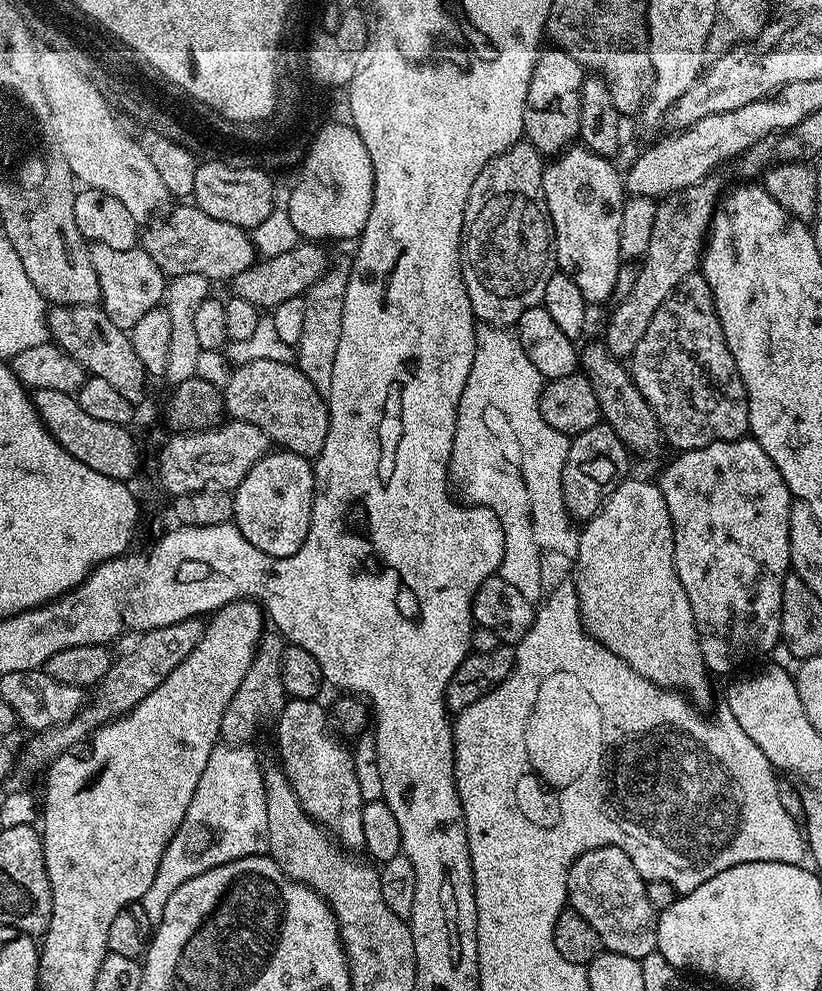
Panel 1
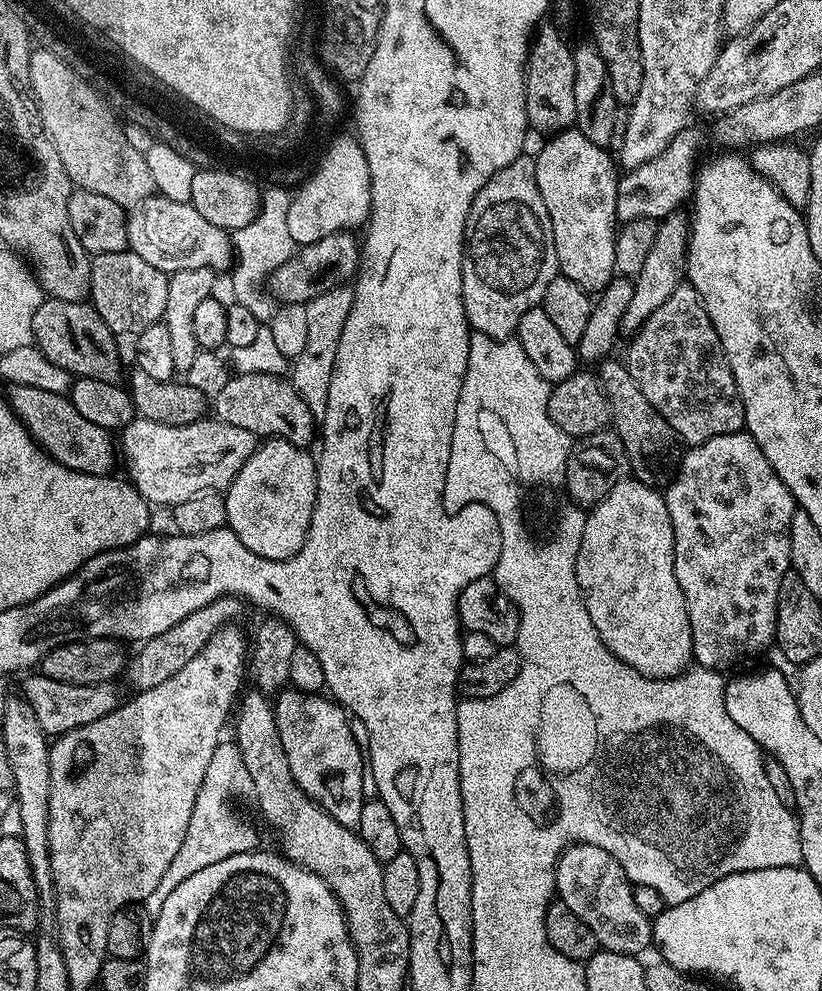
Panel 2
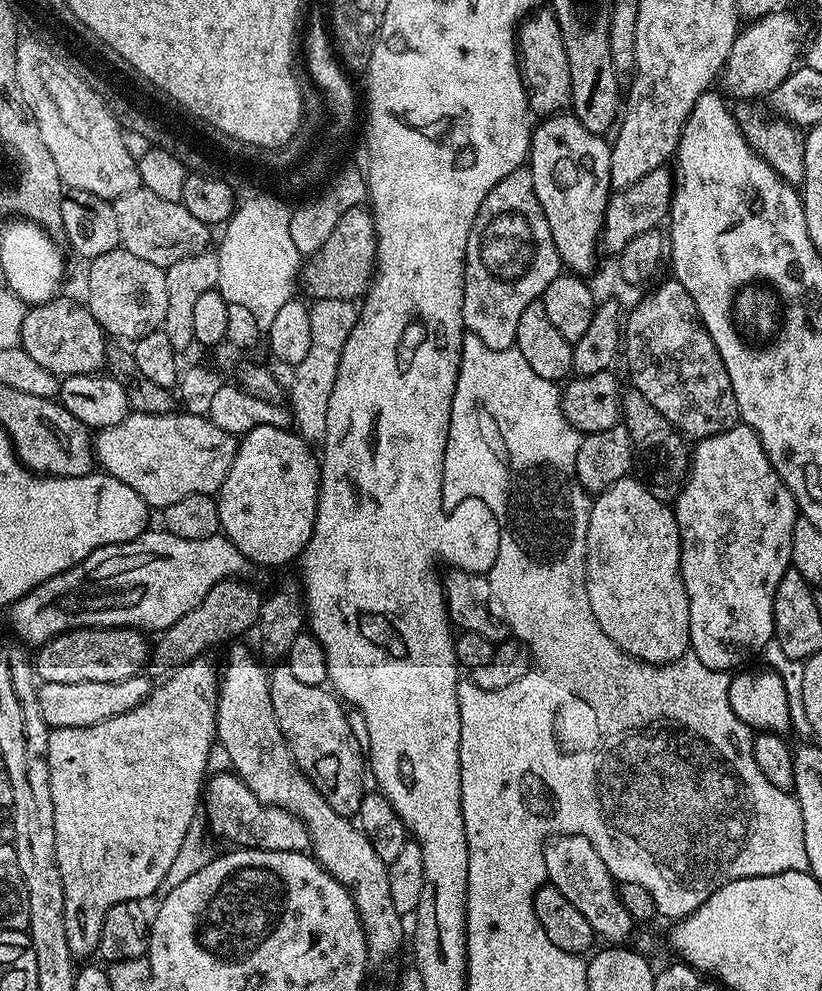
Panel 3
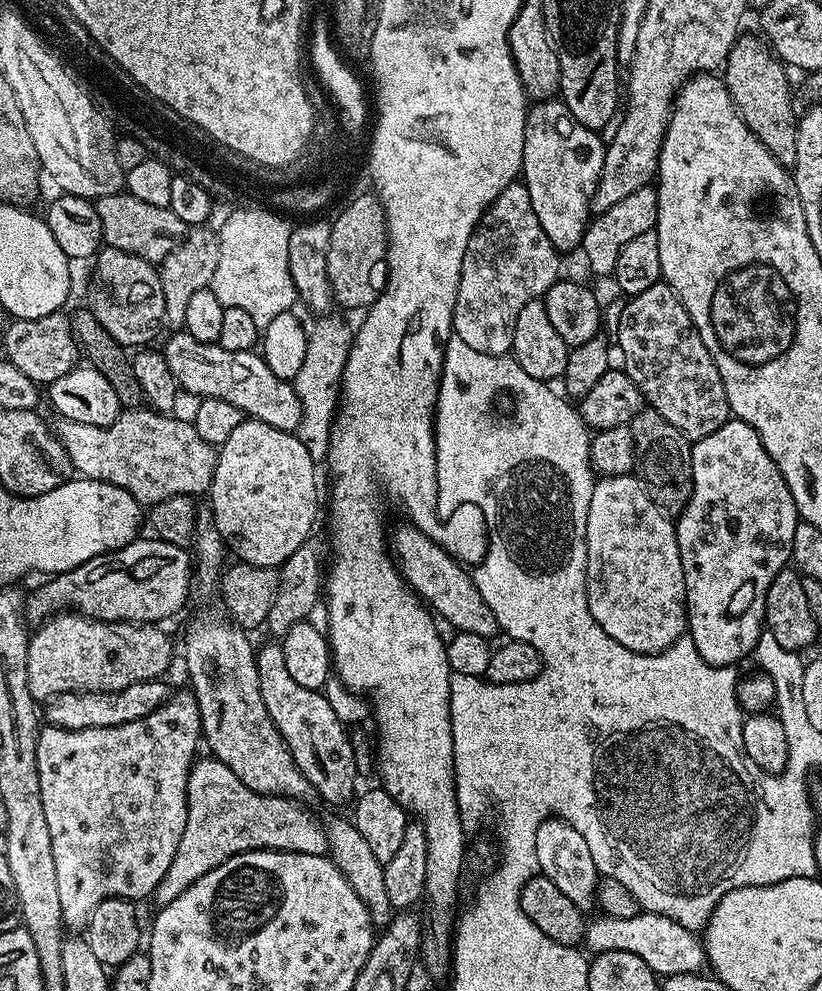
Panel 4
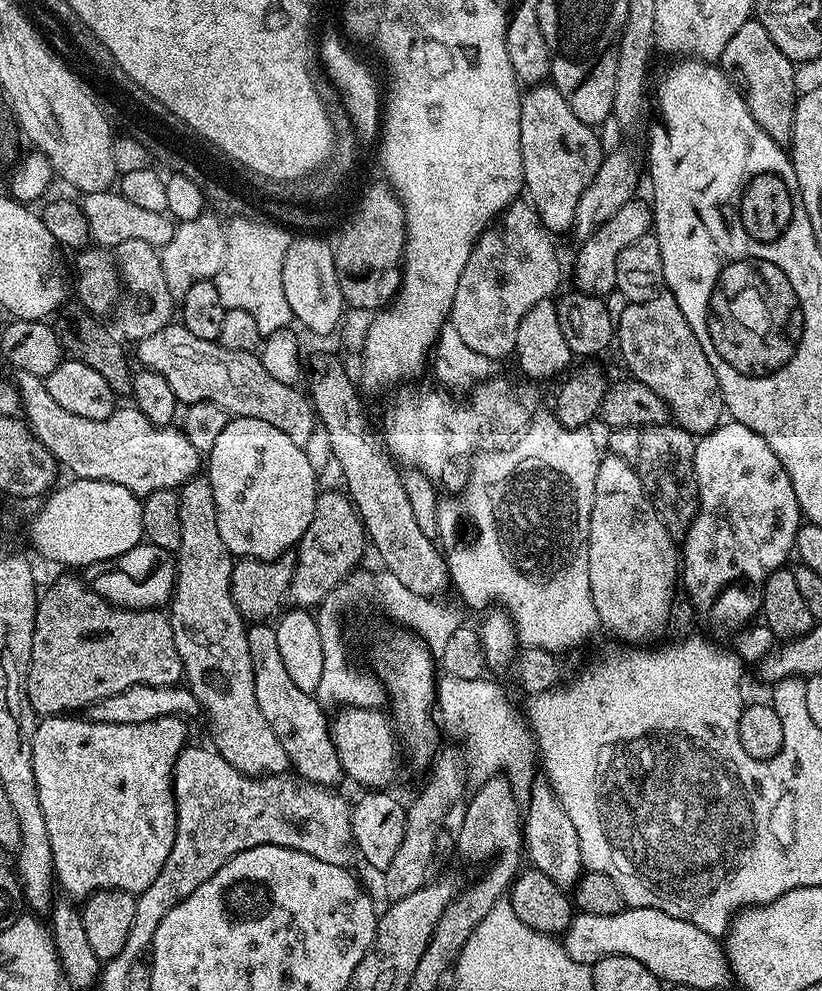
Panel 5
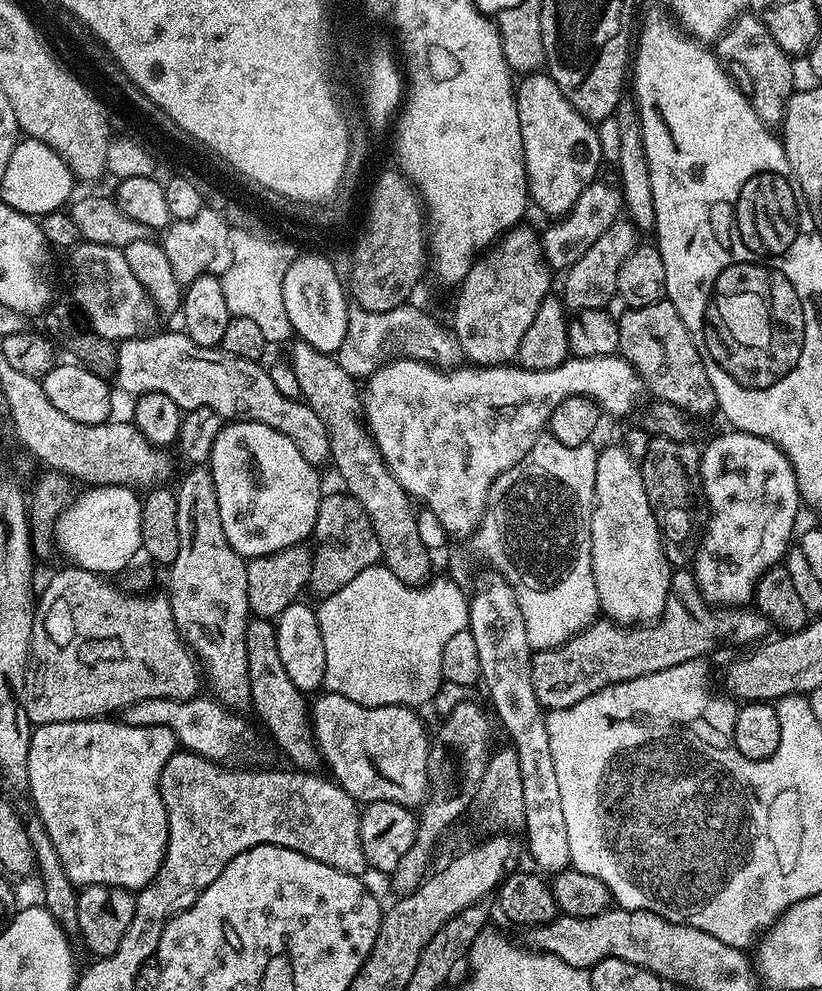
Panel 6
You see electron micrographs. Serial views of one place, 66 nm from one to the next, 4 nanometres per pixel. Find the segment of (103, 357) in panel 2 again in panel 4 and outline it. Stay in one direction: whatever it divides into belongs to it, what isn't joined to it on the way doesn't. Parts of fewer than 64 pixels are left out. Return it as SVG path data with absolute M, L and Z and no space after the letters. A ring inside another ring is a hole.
M59 311L33 320L17 319L4 332L3 355L39 386L47 386L62 378L62 374L77 367L81 359L81 341L76 341L72 324L64 315Z

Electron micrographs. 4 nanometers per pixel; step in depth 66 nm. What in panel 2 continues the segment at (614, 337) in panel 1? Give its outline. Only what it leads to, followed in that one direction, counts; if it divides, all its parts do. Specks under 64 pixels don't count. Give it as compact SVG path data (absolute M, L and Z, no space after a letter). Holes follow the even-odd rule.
M677 210L664 217L656 226L654 246L650 248L650 255L646 257L646 263L642 270L634 277L634 295L630 298L630 306L626 306L626 314L620 323L625 333L635 334L646 322L646 318L654 312L670 294L685 279L686 261L688 259L688 230L690 220L683 211Z

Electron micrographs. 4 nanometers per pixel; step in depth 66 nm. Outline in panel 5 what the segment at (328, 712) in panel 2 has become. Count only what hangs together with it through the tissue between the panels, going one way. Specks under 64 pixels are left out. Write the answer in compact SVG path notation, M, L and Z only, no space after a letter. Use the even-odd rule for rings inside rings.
M252 622L247 625L247 630L258 708L265 715L266 722L270 722L274 734L278 734L278 742L282 742L282 750L286 750L289 765L311 784L336 786L342 780L342 769L336 747L332 745L329 717L324 717L320 709L321 701L313 693L303 692L294 686L282 662L282 653L278 651L278 634L271 623Z

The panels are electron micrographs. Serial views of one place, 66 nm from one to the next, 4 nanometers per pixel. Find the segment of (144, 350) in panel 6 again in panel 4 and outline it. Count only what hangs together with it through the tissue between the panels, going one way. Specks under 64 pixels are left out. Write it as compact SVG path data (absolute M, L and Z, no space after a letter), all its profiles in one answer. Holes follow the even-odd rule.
M187 334L172 336L162 345L162 351L170 370L174 374L177 385L188 392L193 392L196 398L209 396L210 398L222 398L230 402L232 406L238 406L240 412L248 418L261 420L270 426L274 426L283 432L295 433L296 428L302 422L302 402L298 402L298 394L295 387L289 381L283 380L270 370L270 366L264 360L263 355L251 352L231 352L220 345L203 344Z

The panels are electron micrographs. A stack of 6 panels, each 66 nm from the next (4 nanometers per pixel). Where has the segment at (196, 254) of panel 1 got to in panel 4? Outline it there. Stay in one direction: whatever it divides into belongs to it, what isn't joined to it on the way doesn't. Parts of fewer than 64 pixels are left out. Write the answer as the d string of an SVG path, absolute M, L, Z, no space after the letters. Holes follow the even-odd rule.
M121 190L113 196L102 196L95 201L98 210L98 218L102 218L102 232L104 234L104 244L110 248L121 248L127 252L133 252L136 256L143 257L144 260L159 262L166 258L176 249L177 244L184 239L186 235L186 226L178 214L174 214L169 207L154 206L149 202L140 201L138 197L129 195L127 191Z

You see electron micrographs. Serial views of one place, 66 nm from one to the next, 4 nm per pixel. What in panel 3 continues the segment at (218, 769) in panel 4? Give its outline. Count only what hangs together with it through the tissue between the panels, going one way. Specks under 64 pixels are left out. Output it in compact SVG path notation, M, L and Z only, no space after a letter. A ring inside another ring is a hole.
M220 770L216 776L207 781L202 789L202 808L208 811L208 824L224 840L229 840L229 845L242 848L261 848L267 852L308 852L310 841L308 828L294 814L282 810L278 806L264 804L240 780L240 777L228 770Z

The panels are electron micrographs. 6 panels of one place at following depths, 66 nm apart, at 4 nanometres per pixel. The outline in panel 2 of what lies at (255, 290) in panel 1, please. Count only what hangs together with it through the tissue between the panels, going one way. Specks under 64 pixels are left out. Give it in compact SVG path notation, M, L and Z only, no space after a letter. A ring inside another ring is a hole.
M351 231L326 234L313 244L305 244L299 249L298 254L283 262L273 270L267 279L266 288L281 305L298 303L309 304L314 298L326 294L330 290L347 285L360 271L360 256L362 244L356 240Z

